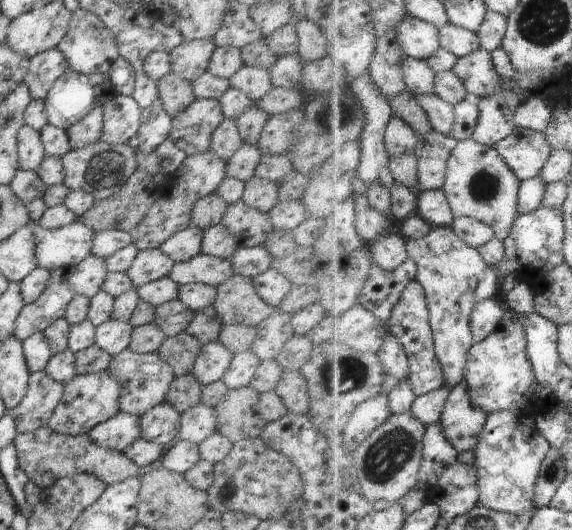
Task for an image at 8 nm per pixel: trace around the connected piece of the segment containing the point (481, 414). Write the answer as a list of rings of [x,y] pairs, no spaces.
[[[468,380],[453,388],[443,414],[442,426],[459,452],[477,450],[488,419],[487,410],[476,406],[472,400]]]

